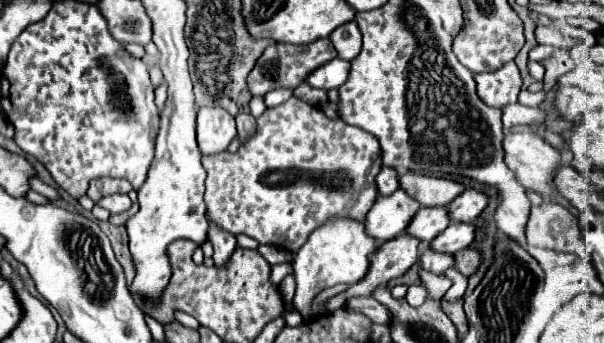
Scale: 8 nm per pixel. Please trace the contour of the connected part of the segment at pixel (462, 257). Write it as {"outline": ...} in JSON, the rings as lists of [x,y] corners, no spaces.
{"outline":[[[465,248],[465,250],[461,250],[461,252],[455,254],[455,268],[465,278],[473,276],[477,272],[477,268],[481,266],[481,262],[483,262],[483,258],[481,258],[479,250],[475,250],[475,248]]]}

